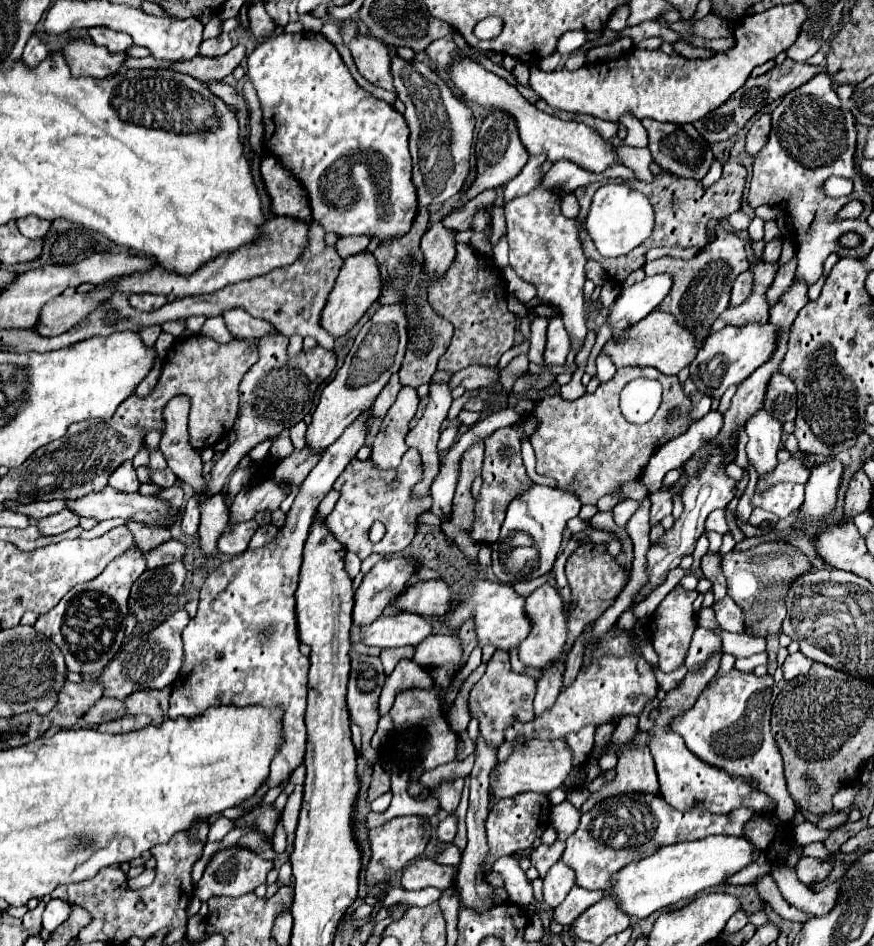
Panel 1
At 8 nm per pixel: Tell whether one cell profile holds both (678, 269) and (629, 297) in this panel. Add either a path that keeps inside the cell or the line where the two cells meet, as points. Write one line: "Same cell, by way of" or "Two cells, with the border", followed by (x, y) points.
Two cells, with the border (647, 277), (661, 273), (671, 276), (672, 287), (670, 293), (662, 300), (657, 309)

